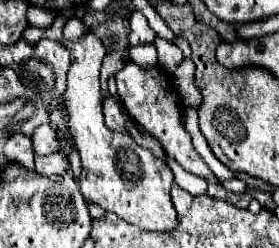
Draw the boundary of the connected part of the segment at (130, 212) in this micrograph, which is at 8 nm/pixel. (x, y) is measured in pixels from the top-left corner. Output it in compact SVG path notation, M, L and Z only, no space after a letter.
M89 31L79 41L65 41L65 39L59 39L59 41L63 41L63 45L67 45L71 49L71 69L69 69L69 75L67 75L65 103L67 103L67 111L69 111L69 117L71 117L71 121L69 121L71 133L75 137L75 145L79 149L81 163L83 163L83 171L81 171L81 179L79 179L79 187L81 187L83 197L87 201L93 201L93 203L101 205L105 211L117 213L127 223L137 225L145 231L171 231L171 229L175 229L177 213L173 209L171 195L169 195L171 183L173 183L171 169L165 165L165 161L155 157L151 151L135 145L135 141L127 133L111 131L103 123L99 69L101 69L103 57L105 57L105 45L101 43L101 39L93 31Z

